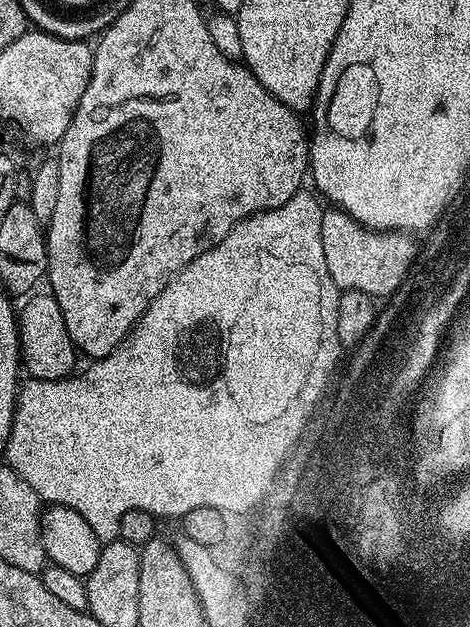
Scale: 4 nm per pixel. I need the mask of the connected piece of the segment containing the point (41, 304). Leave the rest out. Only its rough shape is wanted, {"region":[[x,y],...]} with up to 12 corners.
{"region":[[53,294],[17,312],[21,366],[67,379],[79,352]]}

